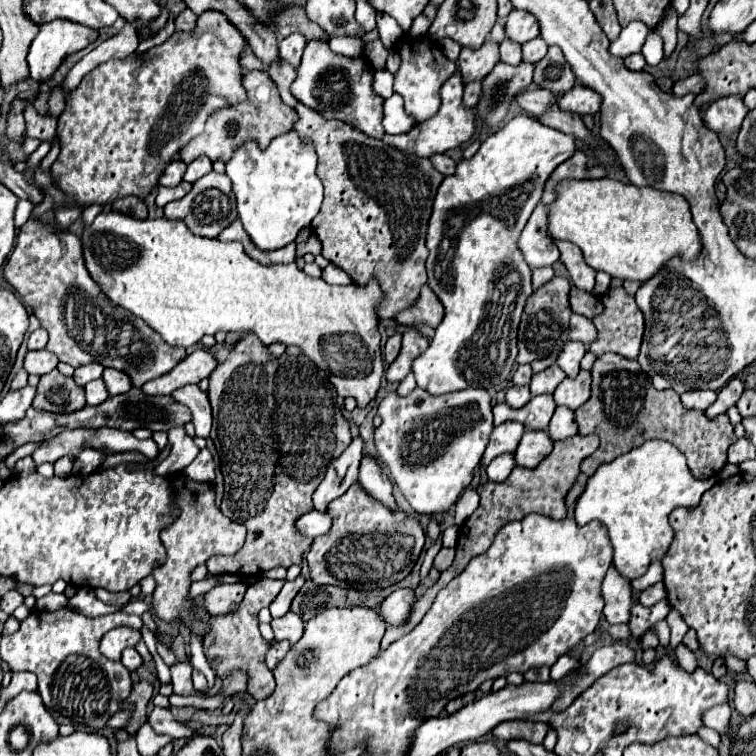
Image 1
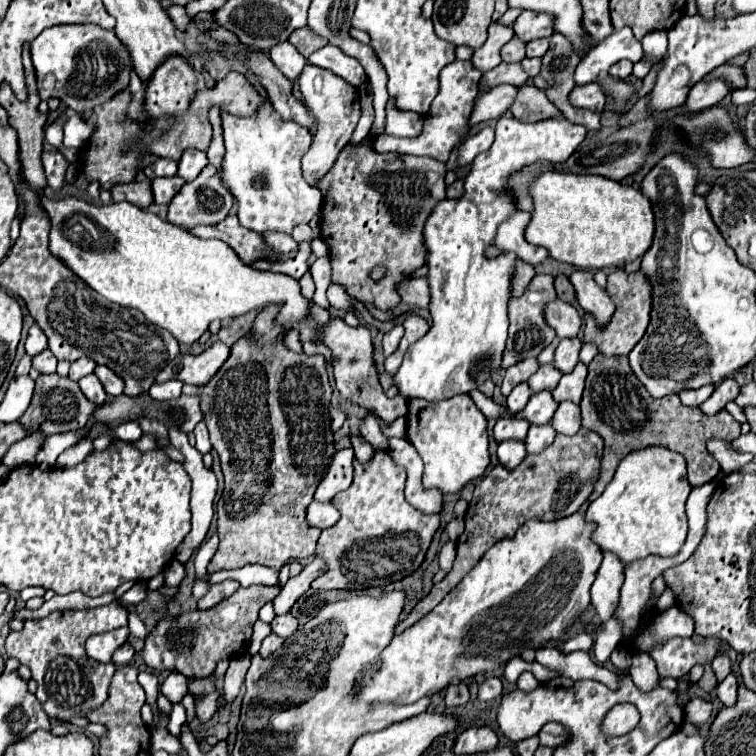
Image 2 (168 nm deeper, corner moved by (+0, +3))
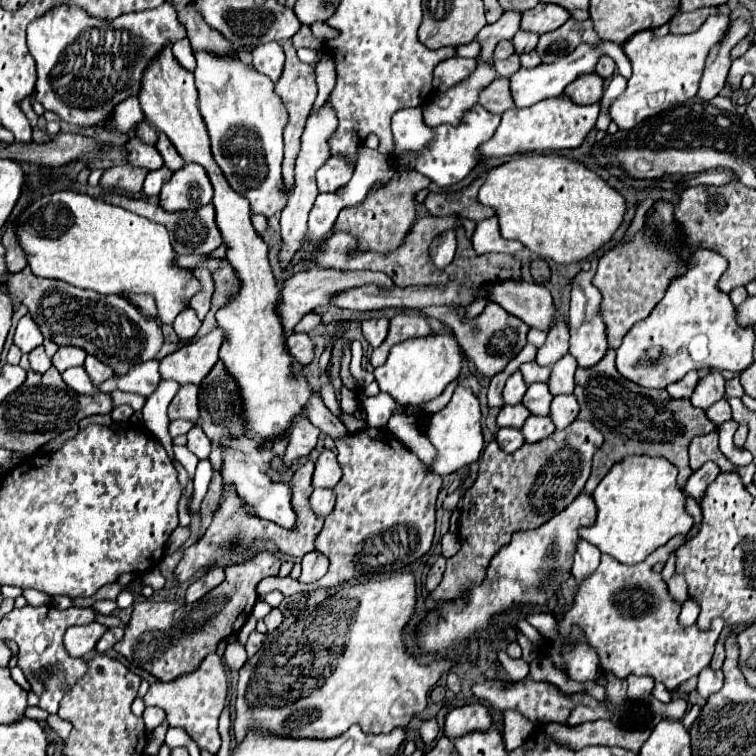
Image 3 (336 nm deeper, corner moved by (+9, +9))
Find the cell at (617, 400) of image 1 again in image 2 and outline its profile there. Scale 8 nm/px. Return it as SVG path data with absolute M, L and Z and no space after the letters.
M598 354L592 360L592 364L588 366L588 378L580 410L582 410L582 426L598 432L600 438L604 440L602 472L590 496L592 500L596 500L598 494L612 480L612 474L618 468L622 456L648 446L664 446L668 450L680 452L688 466L688 480L694 488L712 482L718 476L720 468L718 462L706 452L706 440L720 438L732 442L740 434L740 422L736 422L726 410L720 410L714 416L706 416L702 414L700 408L684 406L678 394L654 400L644 388L644 384L634 376L626 356Z

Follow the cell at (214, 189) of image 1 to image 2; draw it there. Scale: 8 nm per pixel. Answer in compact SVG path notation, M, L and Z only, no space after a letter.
M208 164L196 180L186 182L184 188L172 198L172 202L168 206L168 222L182 226L182 228L190 228L190 226L198 226L198 224L218 224L218 220L224 220L228 216L232 204L234 204L234 198L228 192L228 188L222 184L220 170L212 164Z

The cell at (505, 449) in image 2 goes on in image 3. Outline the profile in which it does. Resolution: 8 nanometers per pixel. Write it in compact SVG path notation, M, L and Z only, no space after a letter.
M499 428L499 432L497 432L497 444L499 444L499 448L503 450L503 452L515 452L517 448L521 448L523 446L523 434L521 434L521 430L517 430L517 428Z

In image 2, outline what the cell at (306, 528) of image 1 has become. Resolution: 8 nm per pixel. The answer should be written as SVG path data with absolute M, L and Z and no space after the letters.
M312 502L308 506L308 522L310 526L316 526L320 530L334 526L340 520L340 512L334 508L332 502Z

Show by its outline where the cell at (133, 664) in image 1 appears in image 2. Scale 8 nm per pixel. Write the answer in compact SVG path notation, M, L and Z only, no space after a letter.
M124 642L124 644L112 654L112 662L114 662L116 666L124 666L124 664L128 664L128 662L132 660L132 656L134 656L134 648L132 648L128 642Z

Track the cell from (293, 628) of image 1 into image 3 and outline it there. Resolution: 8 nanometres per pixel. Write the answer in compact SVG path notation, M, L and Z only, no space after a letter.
M271 608L271 612L269 612L263 620L265 620L265 624L267 624L267 630L273 632L273 630L283 622L283 614L281 614L279 608Z

